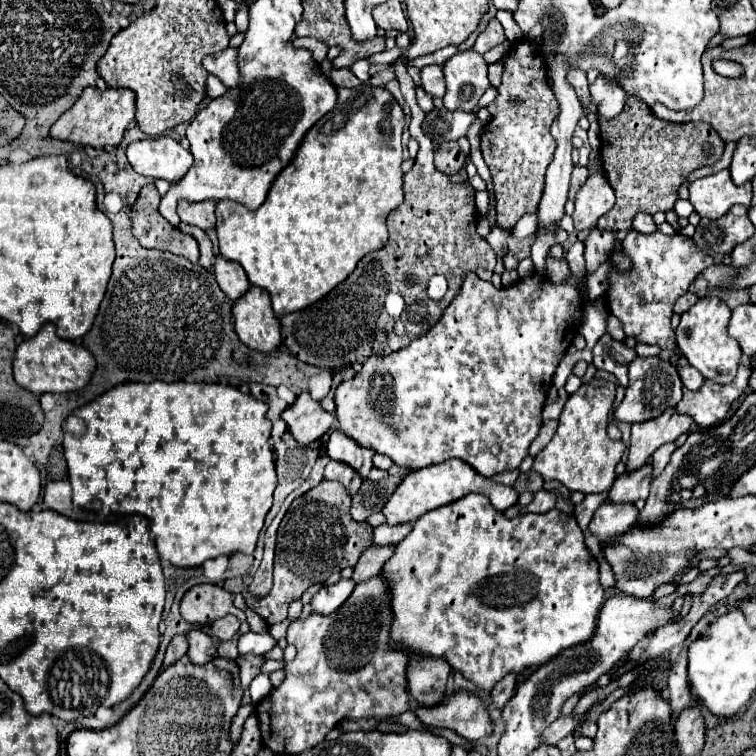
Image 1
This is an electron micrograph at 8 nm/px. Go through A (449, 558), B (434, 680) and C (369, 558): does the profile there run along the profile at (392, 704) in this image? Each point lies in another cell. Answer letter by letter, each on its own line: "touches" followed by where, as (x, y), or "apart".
A: touches (391, 621)
B: touches (406, 678)
C: touches (368, 580)

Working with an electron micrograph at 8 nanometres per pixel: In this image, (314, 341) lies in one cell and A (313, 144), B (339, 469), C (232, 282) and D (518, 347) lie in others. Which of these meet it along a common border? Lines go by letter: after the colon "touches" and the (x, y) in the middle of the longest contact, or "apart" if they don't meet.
A: touches (361, 257)
B: apart
C: apart
D: touches (430, 328)

